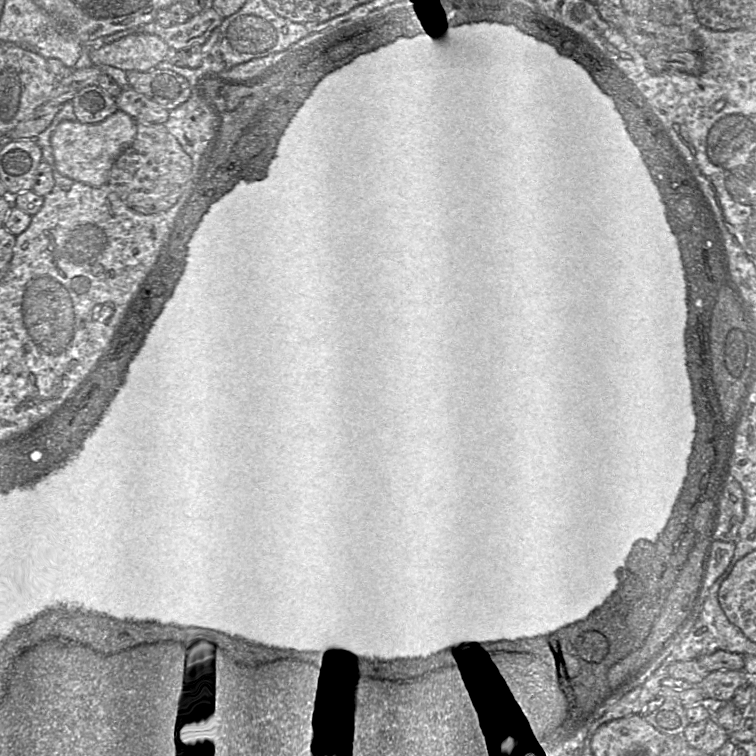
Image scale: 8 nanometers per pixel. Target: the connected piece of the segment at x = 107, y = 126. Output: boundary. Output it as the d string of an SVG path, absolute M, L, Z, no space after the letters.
M120 110L97 124L81 124L77 120L61 122L50 139L56 170L67 178L91 187L105 184L113 163L133 142L136 127L135 120Z

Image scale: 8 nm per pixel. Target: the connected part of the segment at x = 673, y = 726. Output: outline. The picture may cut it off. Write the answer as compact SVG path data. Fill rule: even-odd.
M665 700L654 711L638 715L641 715L648 724L666 736L682 735L688 726L685 709L672 701Z

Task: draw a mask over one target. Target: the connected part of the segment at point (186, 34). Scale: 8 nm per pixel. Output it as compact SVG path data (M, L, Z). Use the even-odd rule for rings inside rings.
M209 5L202 12L196 15L191 15L186 22L181 24L173 24L169 27L162 27L153 21L142 25L139 28L130 29L136 29L135 33L156 35L160 37L170 48L179 51L192 45L203 45L209 38L212 31L221 23L222 19L223 18L219 15L219 13L211 5Z

